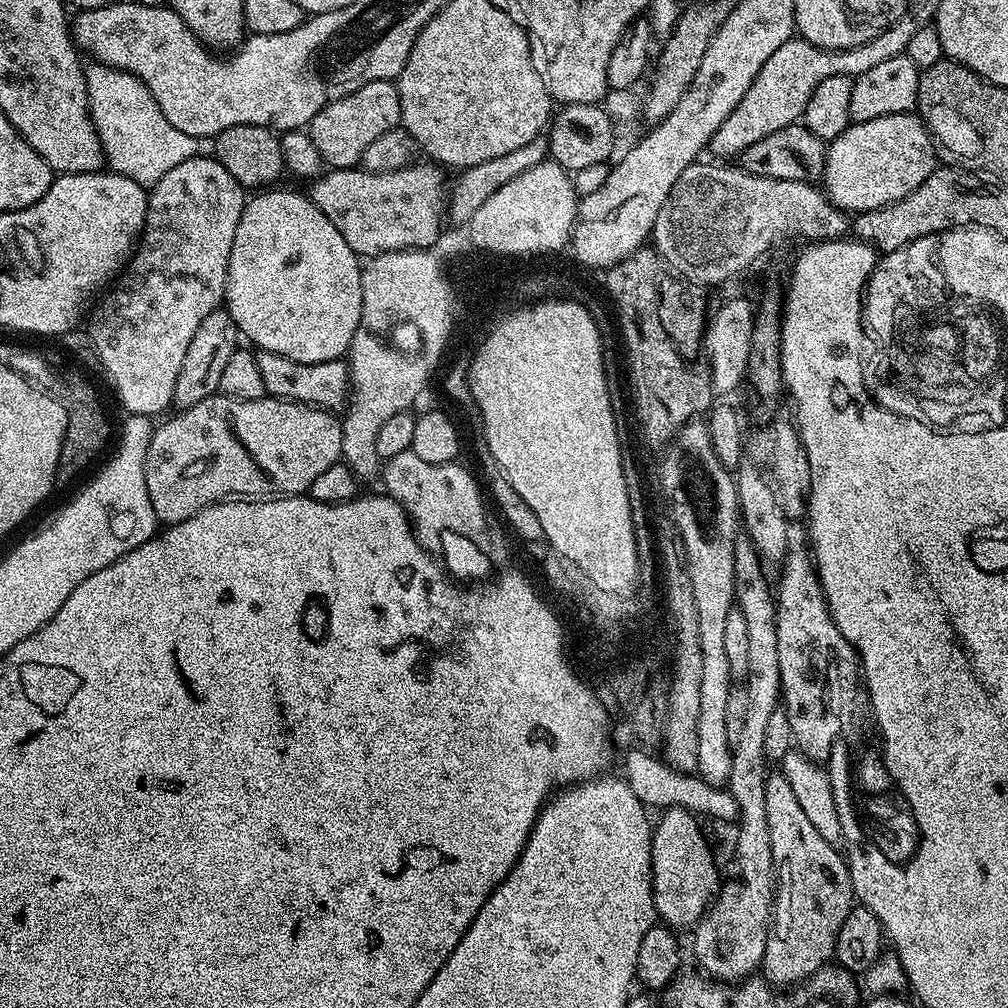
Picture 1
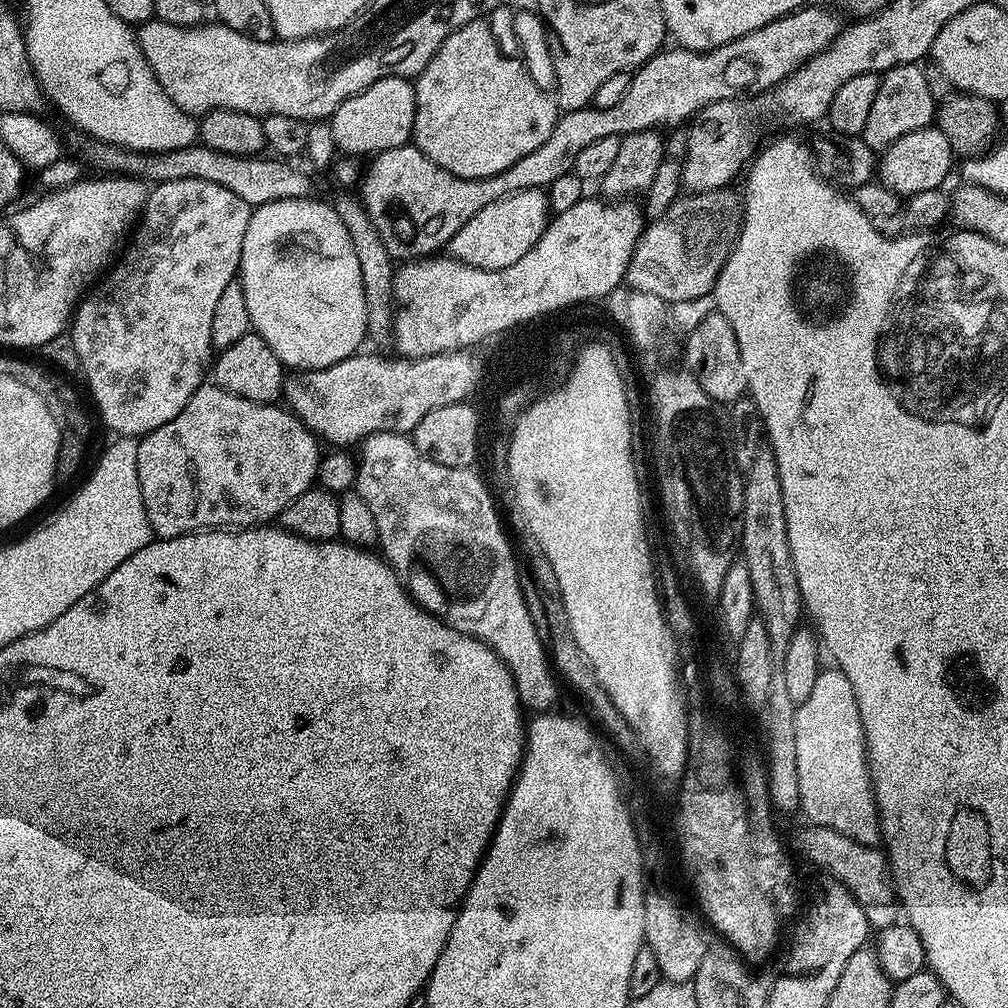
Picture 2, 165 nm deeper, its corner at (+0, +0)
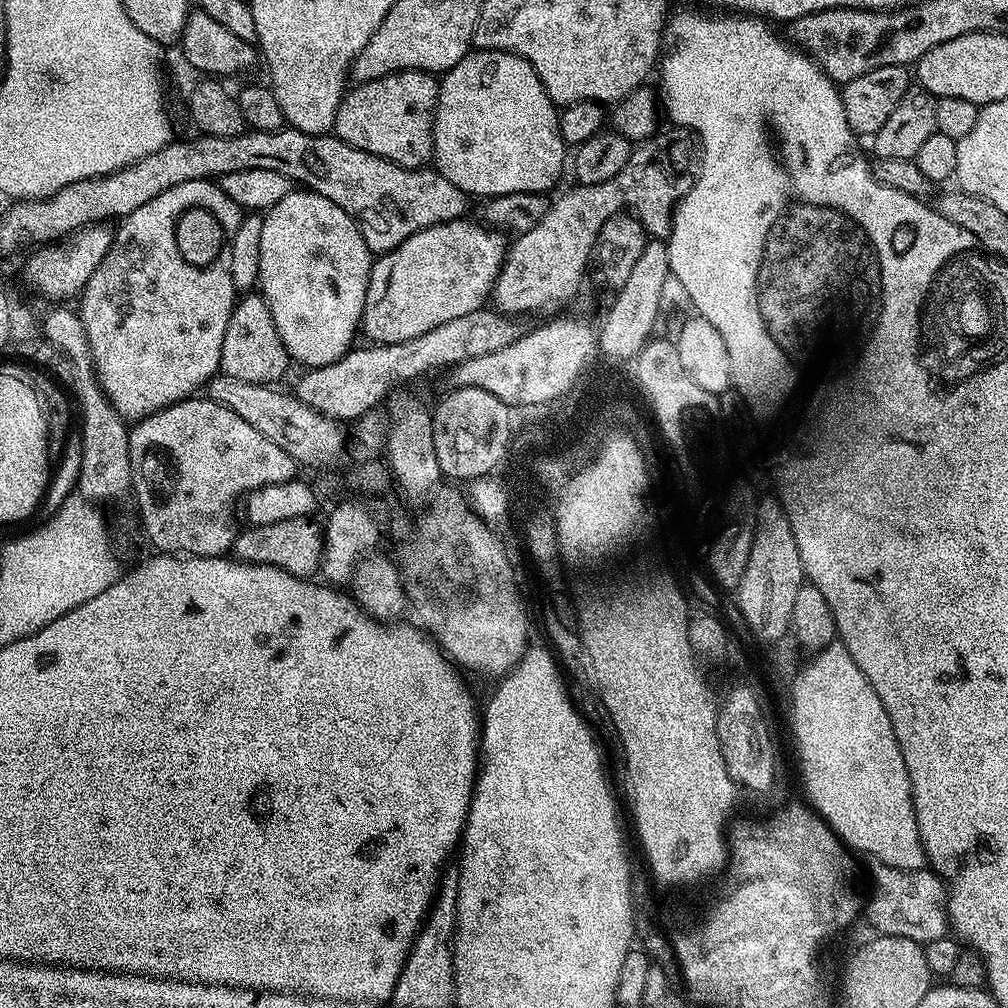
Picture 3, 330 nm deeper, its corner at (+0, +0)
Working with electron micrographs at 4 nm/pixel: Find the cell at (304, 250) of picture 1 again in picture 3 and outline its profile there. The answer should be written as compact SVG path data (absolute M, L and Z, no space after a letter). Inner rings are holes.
M293 190L286 194L286 198L282 198L282 202L278 202L274 207L267 209L263 213L264 222L262 224L262 262L260 263L260 282L258 285L259 295L264 297L266 306L270 306L270 314L274 314L274 326L278 326L278 334L282 338L282 342L286 346L289 357L293 361L296 360L300 364L304 364L305 369L321 368L327 364L338 362L353 347L356 332L361 331L362 321L364 318L364 303L366 302L366 290L368 289L368 279L372 273L372 265L374 263L374 254L366 246L366 242L362 238L360 228L356 225L350 214L346 214L346 210L342 210L342 206L334 206L334 202L330 202L330 198L326 198L317 192L307 190Z

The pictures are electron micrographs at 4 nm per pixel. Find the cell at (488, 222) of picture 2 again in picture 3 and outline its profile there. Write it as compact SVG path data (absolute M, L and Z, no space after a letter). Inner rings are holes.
M461 218L421 228L418 234L406 238L406 242L399 244L393 252L383 253L373 263L362 321L363 335L368 335L373 345L398 344L418 338L442 326L444 322L462 318L462 314L479 313L479 308L489 303L492 288L504 265L509 241L504 240L503 231L493 230L480 222L475 223L471 224L468 218Z

